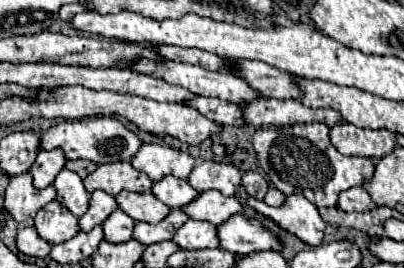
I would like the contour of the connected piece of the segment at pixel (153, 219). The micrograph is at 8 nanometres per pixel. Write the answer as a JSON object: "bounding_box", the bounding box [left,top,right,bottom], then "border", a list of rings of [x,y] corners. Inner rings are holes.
{"bounding_box":[116,190,170,224],"border":[[[124,190],[116,196],[116,202],[118,202],[118,208],[124,210],[136,222],[156,224],[162,218],[166,218],[166,214],[170,214],[170,208],[164,202],[158,202],[158,198],[154,198],[154,194],[150,192],[136,194],[136,192]]]}

